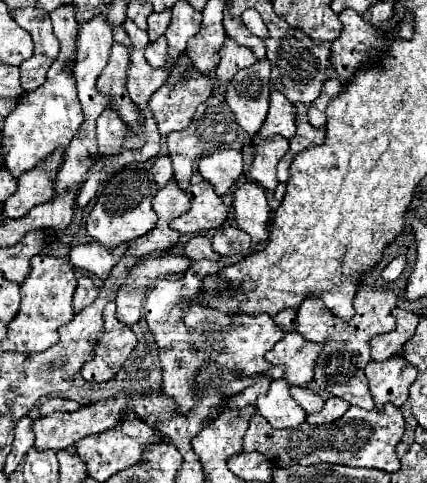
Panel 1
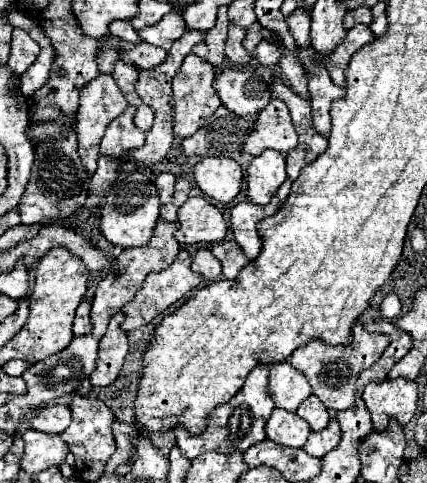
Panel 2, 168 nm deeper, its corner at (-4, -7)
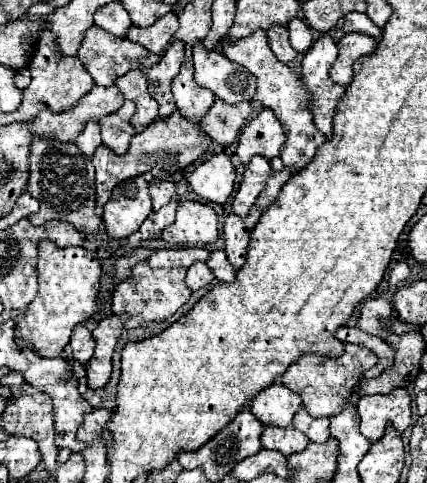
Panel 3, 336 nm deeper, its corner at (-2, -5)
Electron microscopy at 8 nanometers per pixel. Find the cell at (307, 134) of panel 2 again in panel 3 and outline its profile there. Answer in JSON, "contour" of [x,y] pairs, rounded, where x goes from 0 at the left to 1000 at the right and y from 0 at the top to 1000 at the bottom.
{"contour":[[[597,66],[578,79],[560,79],[555,87],[541,87],[536,75],[527,70],[527,79],[518,83],[518,95],[522,95],[522,112],[541,128],[555,128],[555,133],[574,137],[602,161],[597,207],[611,211],[621,224],[635,224],[644,232],[644,240],[658,248],[658,257],[667,265],[667,277],[672,277],[672,294],[667,294],[663,319],[653,327],[663,331],[663,344],[677,344],[691,356],[700,356],[705,348],[714,348],[733,331],[742,306],[766,290],[761,277],[752,277],[738,265],[733,236],[724,228],[728,195],[724,195],[719,178],[710,174],[700,153],[691,153],[672,133],[663,133],[644,120],[644,112],[630,99],[625,75],[616,66]]]}

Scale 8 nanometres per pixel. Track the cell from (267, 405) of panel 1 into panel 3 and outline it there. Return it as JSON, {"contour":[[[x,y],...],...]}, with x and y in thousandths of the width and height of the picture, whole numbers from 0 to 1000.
{"contour":[[[625,882],[611,899],[611,919],[621,932],[649,932],[663,944],[681,944],[710,936],[724,919],[724,907],[691,886],[644,890],[644,882]]]}

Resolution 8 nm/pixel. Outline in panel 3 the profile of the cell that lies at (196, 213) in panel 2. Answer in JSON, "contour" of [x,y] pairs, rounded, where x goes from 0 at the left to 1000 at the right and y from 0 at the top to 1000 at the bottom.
{"contour":[[[433,414],[415,427],[415,447],[410,460],[400,468],[391,468],[382,476],[382,497],[424,513],[424,509],[457,509],[457,505],[494,505],[513,493],[513,476],[508,476],[508,443],[489,422],[471,422],[471,418],[452,418],[452,414]]]}

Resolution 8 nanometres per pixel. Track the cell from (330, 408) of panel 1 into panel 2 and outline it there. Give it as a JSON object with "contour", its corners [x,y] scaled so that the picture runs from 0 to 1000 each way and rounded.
{"contour":[[[775,865],[766,886],[724,899],[724,911],[714,915],[710,932],[724,936],[728,944],[761,944],[770,932],[780,932],[794,919],[794,911],[799,911],[794,874],[785,865]]]}

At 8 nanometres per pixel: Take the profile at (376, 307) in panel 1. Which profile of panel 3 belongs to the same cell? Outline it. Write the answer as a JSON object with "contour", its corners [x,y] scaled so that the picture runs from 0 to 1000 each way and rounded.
{"contour":[[[808,712],[808,733],[799,741],[766,745],[761,754],[747,754],[747,741],[714,733],[710,741],[700,741],[700,749],[681,754],[667,766],[667,774],[658,778],[658,791],[663,799],[672,799],[677,807],[705,820],[710,841],[733,865],[756,865],[756,861],[785,857],[785,849],[803,841],[803,824],[822,816],[831,795],[845,787],[850,770],[864,766],[869,758],[878,758],[878,733],[869,733],[869,725],[850,725],[831,712]]]}

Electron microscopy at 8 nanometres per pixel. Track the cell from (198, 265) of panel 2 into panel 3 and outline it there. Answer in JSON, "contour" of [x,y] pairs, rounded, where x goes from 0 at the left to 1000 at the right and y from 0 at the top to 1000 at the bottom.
{"contour":[[[457,542],[438,559],[438,576],[433,576],[433,584],[438,584],[438,592],[443,592],[447,605],[457,605],[457,600],[466,600],[475,592],[489,592],[499,580],[504,580],[504,571],[494,567],[494,559],[485,555],[480,542]]]}

